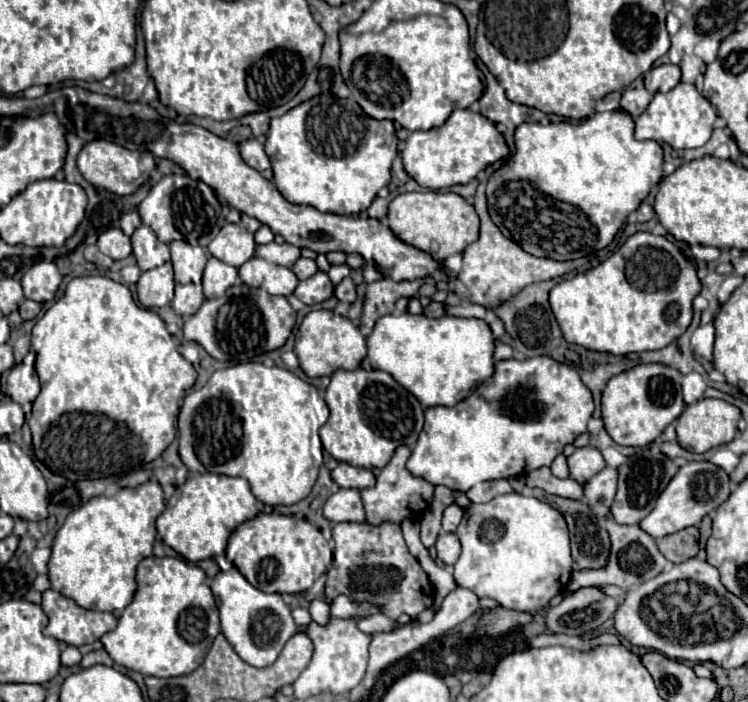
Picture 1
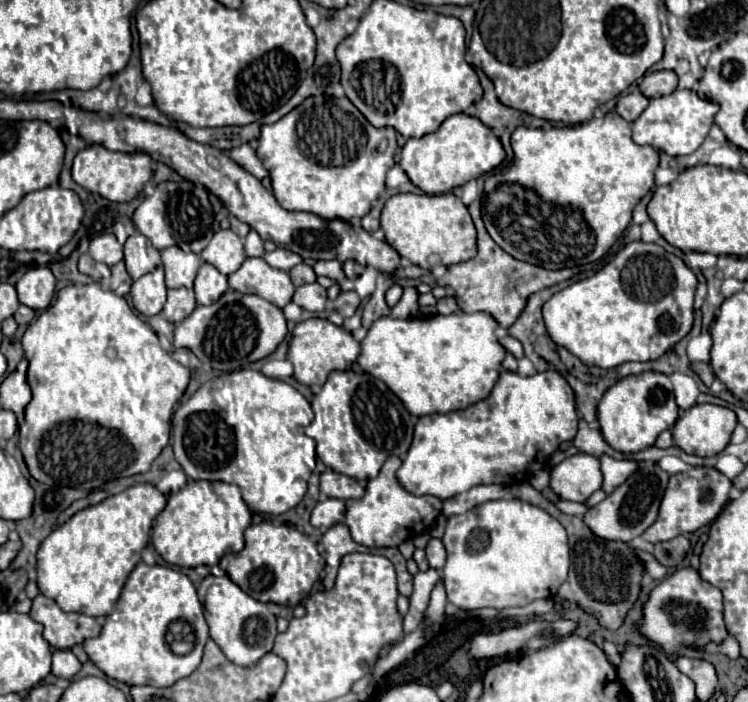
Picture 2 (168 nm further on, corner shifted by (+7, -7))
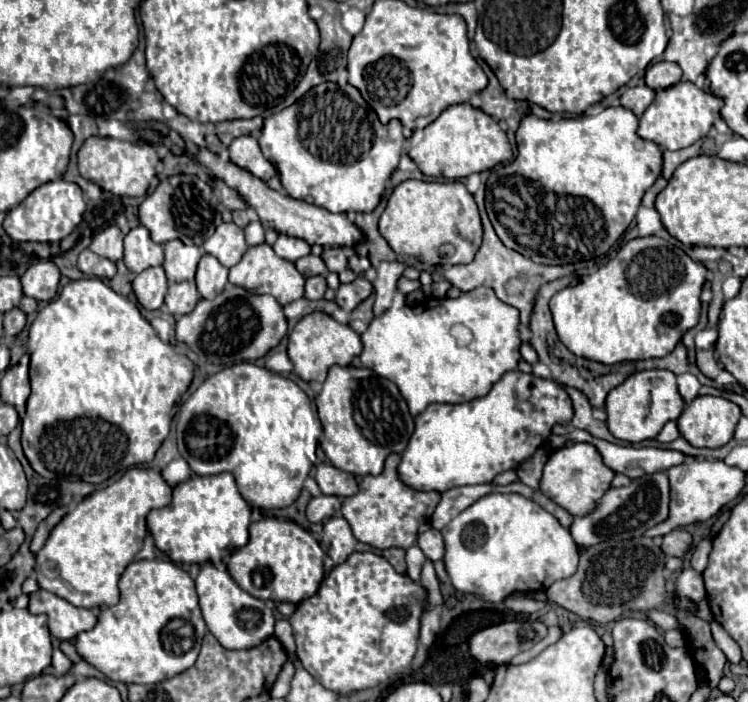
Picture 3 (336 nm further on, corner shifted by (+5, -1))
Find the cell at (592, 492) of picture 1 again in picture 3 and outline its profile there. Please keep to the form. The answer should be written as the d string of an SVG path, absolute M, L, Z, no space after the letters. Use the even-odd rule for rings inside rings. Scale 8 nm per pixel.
M575 429L573 433L569 433L569 437L573 437L573 441L591 441L603 455L603 461L607 467L611 467L617 473L625 473L631 479L647 475L647 473L667 471L669 467L683 463L687 457L685 453L673 451L673 449L615 445L615 443L597 439L583 429Z

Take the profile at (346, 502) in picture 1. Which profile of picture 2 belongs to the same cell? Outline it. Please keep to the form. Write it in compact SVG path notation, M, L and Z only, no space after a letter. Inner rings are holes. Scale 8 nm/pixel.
M325 499L317 503L317 507L311 513L311 525L313 527L333 527L335 523L341 523L345 519L345 501L341 499Z

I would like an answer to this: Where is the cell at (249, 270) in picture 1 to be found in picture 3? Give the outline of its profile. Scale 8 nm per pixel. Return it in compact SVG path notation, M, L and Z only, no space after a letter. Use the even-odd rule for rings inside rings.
M267 243L249 247L243 259L229 269L229 283L239 285L247 289L253 295L273 295L279 305L287 305L295 299L303 297L303 287L305 287L305 277L295 269L295 265L287 259L281 259L275 255L273 247Z

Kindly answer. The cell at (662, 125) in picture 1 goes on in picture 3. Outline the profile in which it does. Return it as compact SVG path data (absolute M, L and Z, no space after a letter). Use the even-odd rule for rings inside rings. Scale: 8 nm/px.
M679 81L677 85L671 85L667 89L659 89L655 95L655 101L647 107L643 117L639 119L639 137L657 143L661 149L677 151L683 147L693 145L695 141L703 139L709 129L713 127L715 119L719 117L723 101L711 93L705 93L703 89L695 87L689 81Z

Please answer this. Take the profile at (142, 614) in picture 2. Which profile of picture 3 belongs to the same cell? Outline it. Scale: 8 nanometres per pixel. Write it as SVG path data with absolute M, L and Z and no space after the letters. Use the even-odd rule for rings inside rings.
M141 559L129 563L119 579L121 601L113 607L101 609L101 625L97 623L91 631L83 631L75 637L77 653L93 667L97 667L107 679L121 683L159 683L185 669L189 669L199 653L201 639L207 631L197 603L195 583L181 567L163 559ZM181 618L194 628L193 649L181 655L165 653L161 649L161 627L169 619Z

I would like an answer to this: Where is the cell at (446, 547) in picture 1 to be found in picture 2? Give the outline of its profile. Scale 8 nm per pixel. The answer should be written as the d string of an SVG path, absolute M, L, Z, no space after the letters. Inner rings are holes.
M431 539L427 543L427 561L429 561L429 567L441 571L443 565L445 565L445 559L447 559L447 551L445 551L445 545L441 539Z

